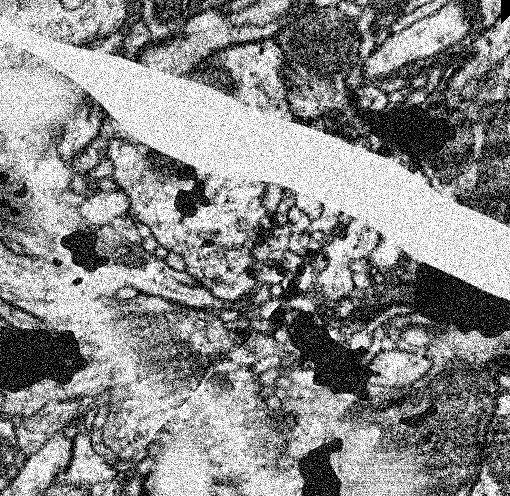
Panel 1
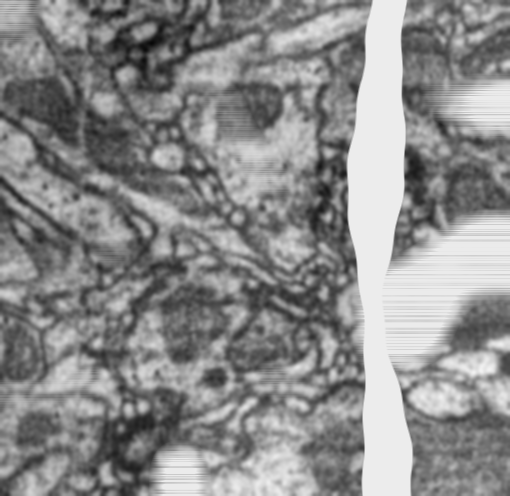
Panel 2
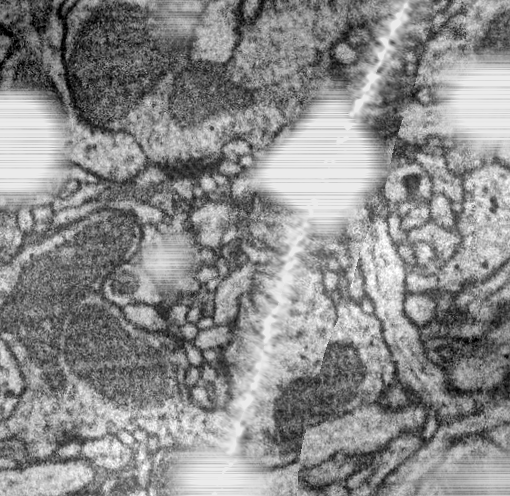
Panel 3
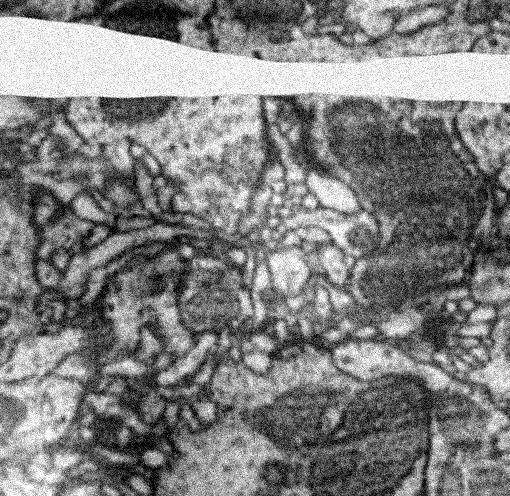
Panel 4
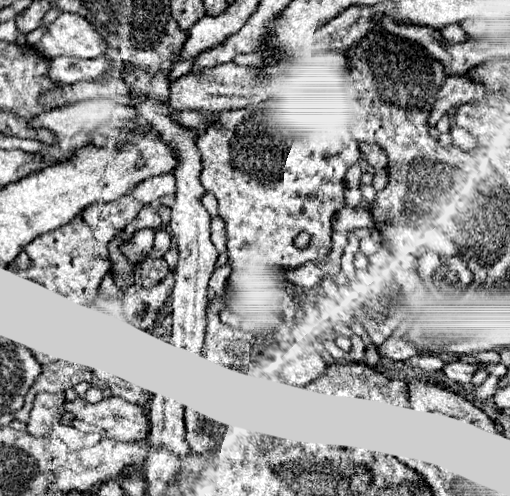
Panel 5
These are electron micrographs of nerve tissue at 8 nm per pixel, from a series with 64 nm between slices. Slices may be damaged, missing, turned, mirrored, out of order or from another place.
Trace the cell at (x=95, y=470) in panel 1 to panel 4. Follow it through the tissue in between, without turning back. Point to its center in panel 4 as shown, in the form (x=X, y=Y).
(x=75, y=367)

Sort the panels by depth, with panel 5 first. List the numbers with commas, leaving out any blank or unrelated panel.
5, 3, 4, 2, 1

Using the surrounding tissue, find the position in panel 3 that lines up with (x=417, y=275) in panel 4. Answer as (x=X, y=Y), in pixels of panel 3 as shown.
(x=70, y=251)

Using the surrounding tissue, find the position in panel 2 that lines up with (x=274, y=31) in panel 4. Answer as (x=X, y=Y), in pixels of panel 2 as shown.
(x=422, y=108)

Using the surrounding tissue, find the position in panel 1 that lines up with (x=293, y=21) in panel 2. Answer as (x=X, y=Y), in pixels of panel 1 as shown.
(x=234, y=0)

